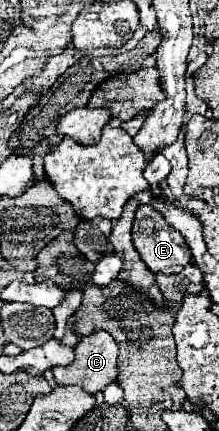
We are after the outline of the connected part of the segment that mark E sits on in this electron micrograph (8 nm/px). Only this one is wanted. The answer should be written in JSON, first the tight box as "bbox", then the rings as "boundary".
{"bbox":[132,205,192,273],"boundary":[[[152,205],[138,207],[136,219],[134,219],[134,229],[132,229],[132,239],[134,239],[134,247],[140,253],[142,261],[154,273],[180,273],[192,259],[192,253],[188,251],[184,237],[176,229],[172,229]]]}

